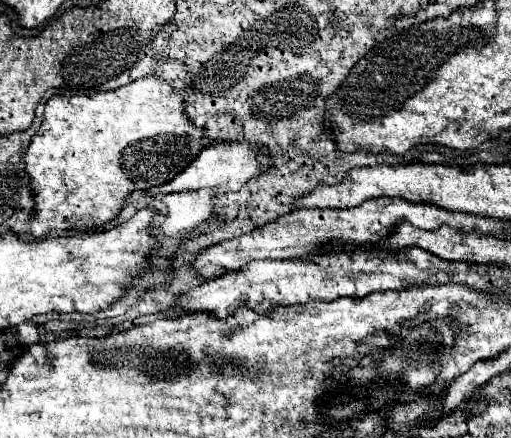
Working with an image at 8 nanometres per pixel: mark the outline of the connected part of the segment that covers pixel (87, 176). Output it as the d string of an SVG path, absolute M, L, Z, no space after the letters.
M148 75L136 79L114 91L94 95L52 97L44 107L44 121L34 135L28 151L24 153L30 187L36 195L36 211L32 213L30 229L34 237L44 237L50 231L76 231L88 233L112 219L122 211L126 197L138 189L150 189L172 181L196 155L212 141L196 127L184 111L184 97L160 77Z

